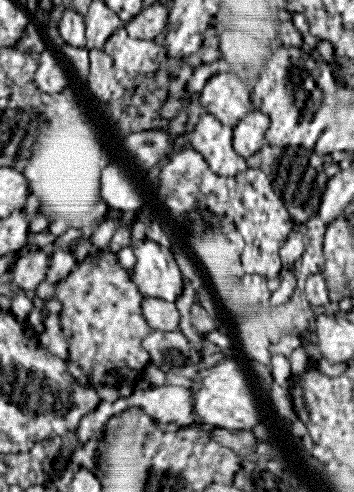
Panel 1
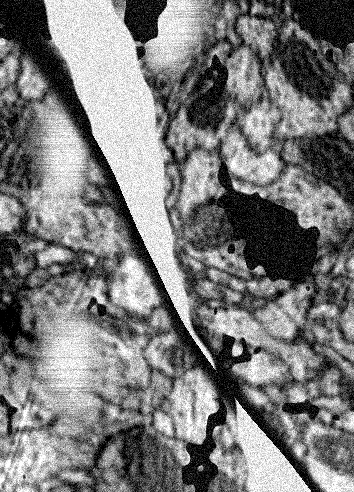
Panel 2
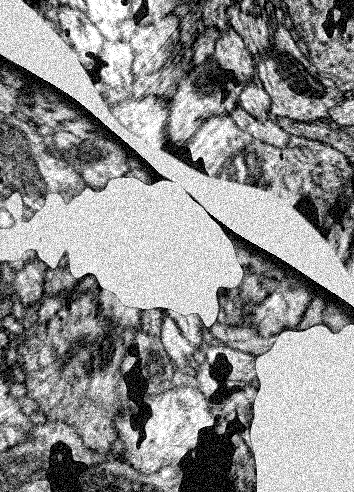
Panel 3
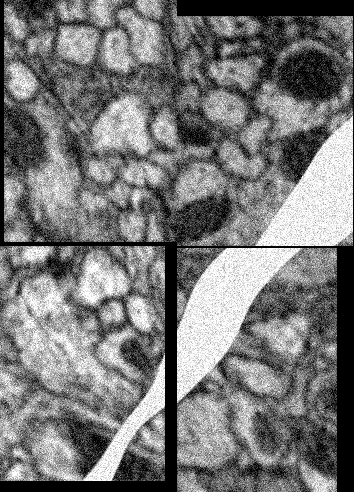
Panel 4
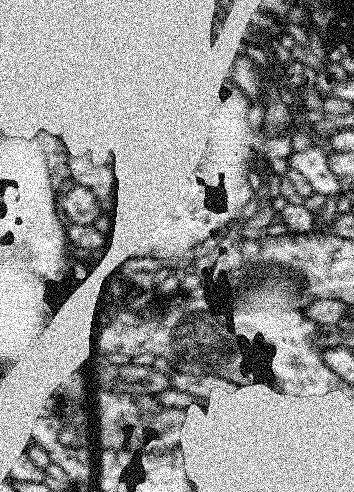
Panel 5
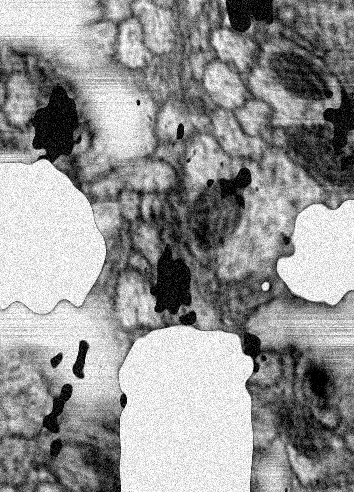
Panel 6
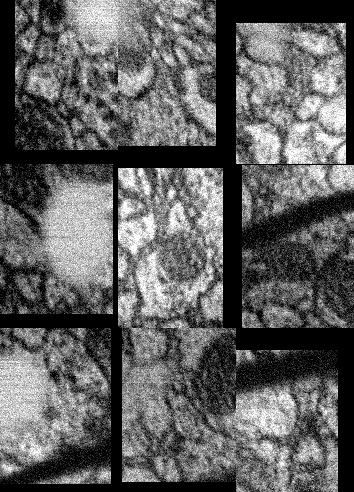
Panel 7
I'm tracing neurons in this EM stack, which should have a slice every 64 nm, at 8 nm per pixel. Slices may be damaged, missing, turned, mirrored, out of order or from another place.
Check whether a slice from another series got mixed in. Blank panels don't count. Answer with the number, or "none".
5

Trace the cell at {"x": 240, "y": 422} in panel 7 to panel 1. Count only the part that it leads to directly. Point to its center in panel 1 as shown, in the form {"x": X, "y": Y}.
{"x": 231, "y": 400}

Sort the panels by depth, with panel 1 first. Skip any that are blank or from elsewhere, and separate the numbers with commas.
1, 6, 4, 2, 3, 7

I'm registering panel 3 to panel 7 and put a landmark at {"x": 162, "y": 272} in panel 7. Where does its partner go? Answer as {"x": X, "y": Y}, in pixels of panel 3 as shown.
{"x": 282, "y": 83}

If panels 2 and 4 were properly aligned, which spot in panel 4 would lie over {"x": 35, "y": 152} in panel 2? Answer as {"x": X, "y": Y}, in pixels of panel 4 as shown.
{"x": 36, "y": 141}

